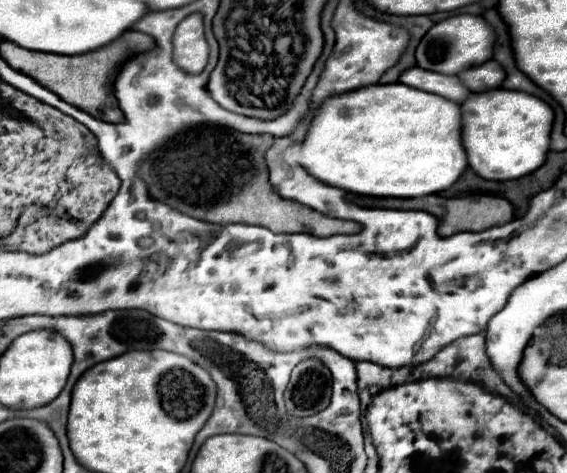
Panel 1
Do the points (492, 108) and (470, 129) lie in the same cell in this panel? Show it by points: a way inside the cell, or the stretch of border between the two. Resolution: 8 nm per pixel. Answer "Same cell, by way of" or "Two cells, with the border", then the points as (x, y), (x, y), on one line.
Same cell, by way of (480, 120)

